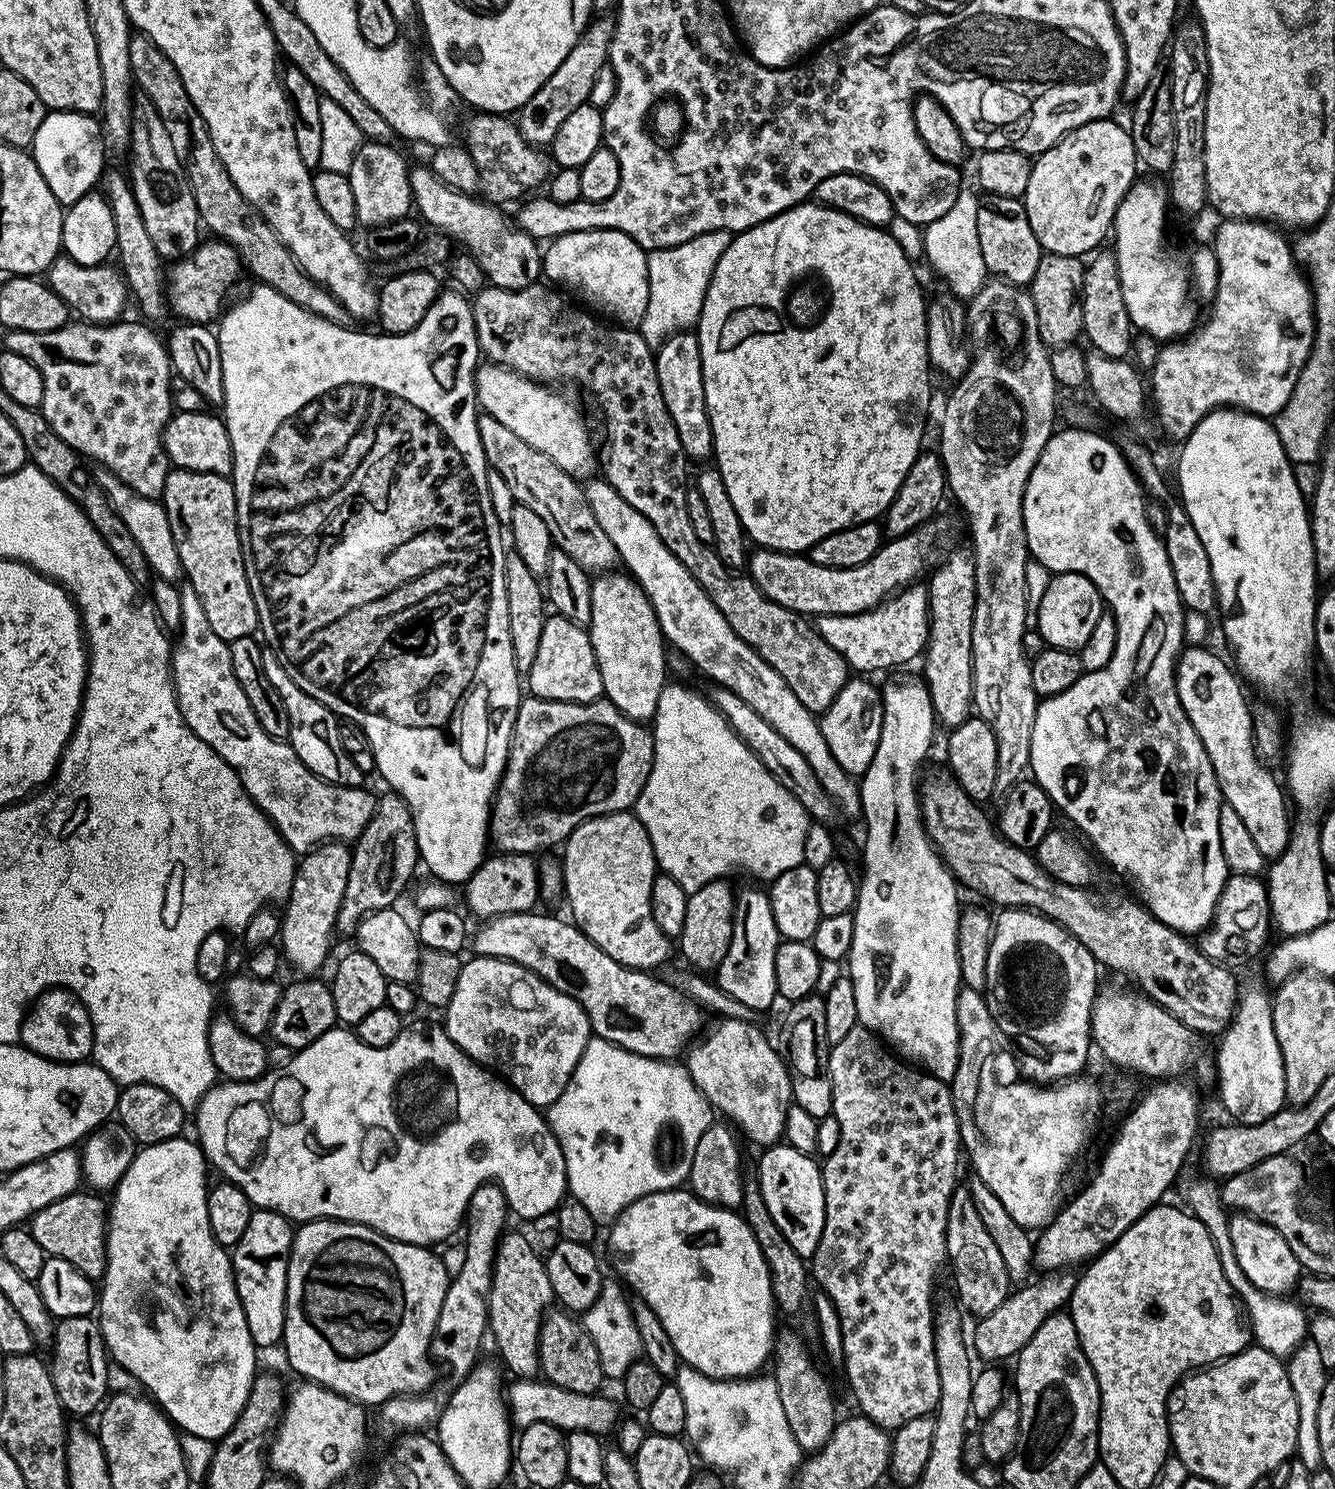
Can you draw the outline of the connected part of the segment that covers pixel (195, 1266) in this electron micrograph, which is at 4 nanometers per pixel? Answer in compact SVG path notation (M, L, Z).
M177 1138L161 1144L149 1144L141 1147L132 1159L132 1165L111 1193L113 1196L112 1200L110 1199L106 1237L108 1265L104 1271L102 1287L98 1292L98 1319L100 1333L104 1336L104 1346L108 1350L109 1357L124 1368L132 1376L133 1381L140 1382L141 1380L149 1388L147 1391L150 1393L151 1399L164 1409L165 1416L172 1421L173 1425L188 1436L219 1442L232 1429L234 1422L240 1417L246 1406L248 1395L252 1389L252 1380L258 1374L258 1367L256 1368L258 1349L250 1338L244 1307L240 1301L240 1295L236 1292L236 1282L229 1253L216 1241L210 1230L208 1221L210 1183L208 1184L208 1176L204 1173L204 1168L206 1169L204 1149L200 1147L199 1143L192 1141L191 1144L190 1141L184 1139Z

